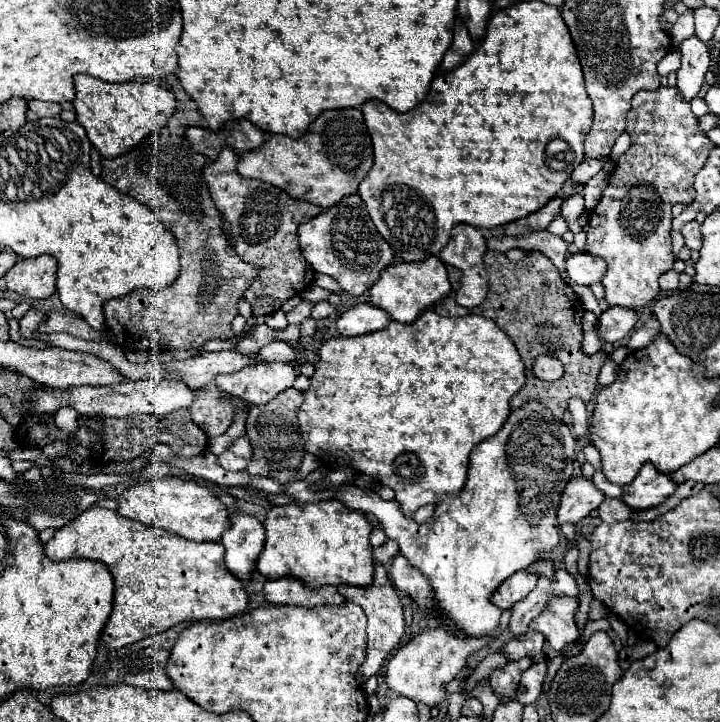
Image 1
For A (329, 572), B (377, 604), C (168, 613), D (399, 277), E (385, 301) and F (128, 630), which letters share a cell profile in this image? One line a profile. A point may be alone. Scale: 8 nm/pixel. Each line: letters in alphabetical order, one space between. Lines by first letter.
A
B
C F
D E

